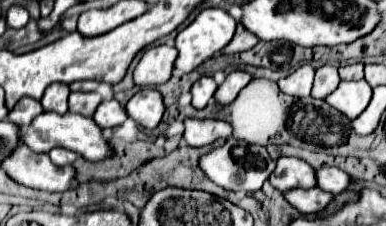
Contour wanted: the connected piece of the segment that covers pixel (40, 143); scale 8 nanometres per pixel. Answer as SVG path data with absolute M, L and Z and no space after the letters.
M41 112L39 116L35 116L35 120L25 126L19 128L19 140L23 144L27 144L31 150L35 150L37 154L53 150L53 148L67 148L87 160L103 160L105 156L111 154L109 144L105 142L101 128L93 122L93 118L83 118L81 114L55 114L55 112Z

